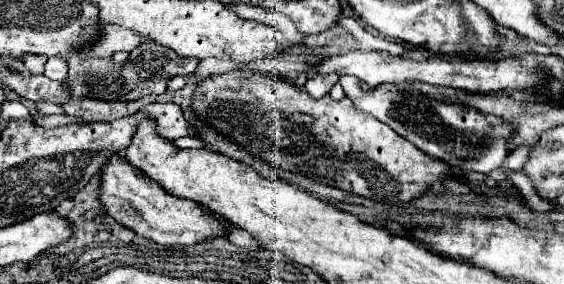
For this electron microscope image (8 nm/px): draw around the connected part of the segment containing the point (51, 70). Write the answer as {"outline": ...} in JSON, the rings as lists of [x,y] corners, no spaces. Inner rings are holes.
{"outline":[[[50,56],[48,62],[46,62],[46,70],[44,74],[52,80],[64,80],[66,78],[66,72],[68,72],[68,66],[66,66],[66,58],[62,56]]]}

